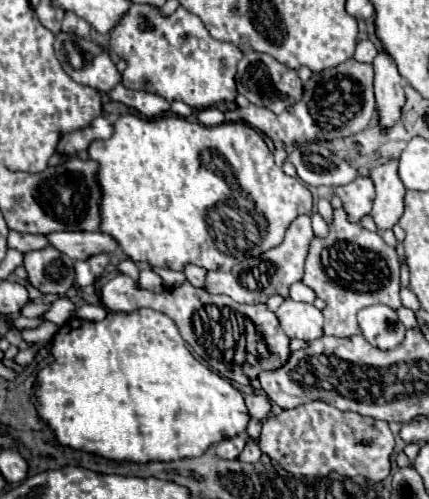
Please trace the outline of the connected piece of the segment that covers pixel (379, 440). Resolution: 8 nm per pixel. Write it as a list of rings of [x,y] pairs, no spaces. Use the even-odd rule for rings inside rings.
[[[312,401],[268,417],[262,425],[258,445],[264,455],[294,475],[326,477],[336,471],[344,477],[362,475],[370,481],[382,481],[390,475],[394,435],[386,421],[338,411],[324,401]]]

